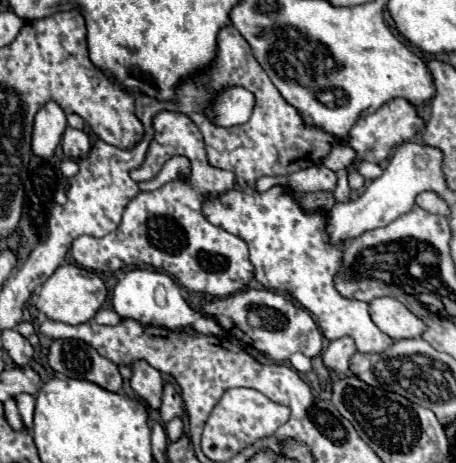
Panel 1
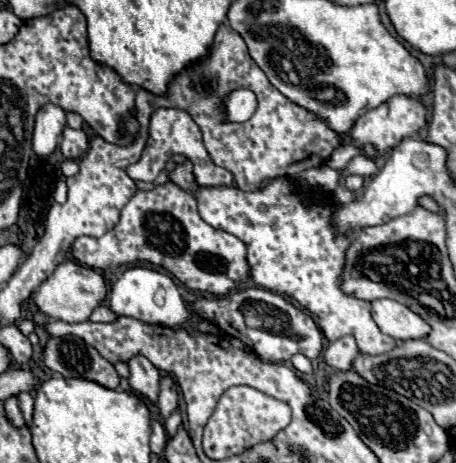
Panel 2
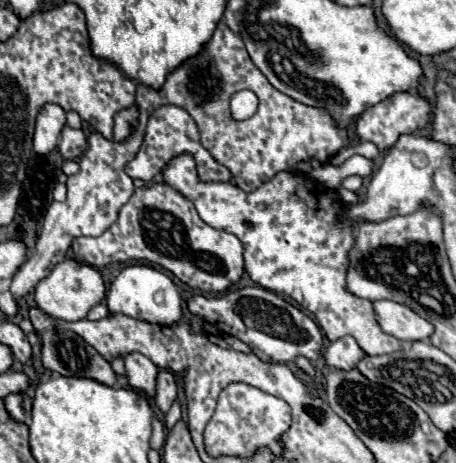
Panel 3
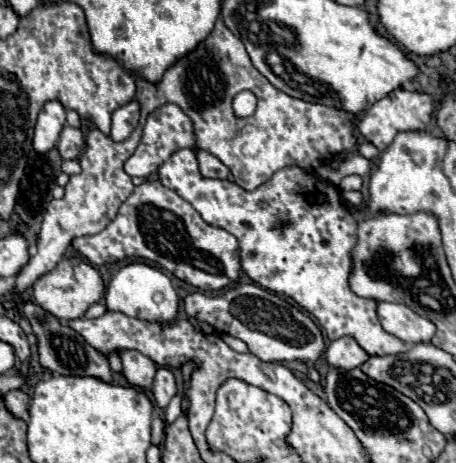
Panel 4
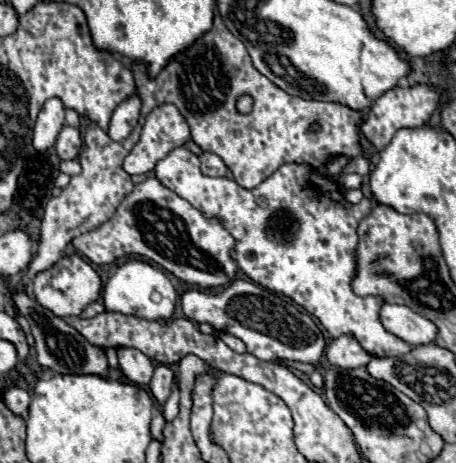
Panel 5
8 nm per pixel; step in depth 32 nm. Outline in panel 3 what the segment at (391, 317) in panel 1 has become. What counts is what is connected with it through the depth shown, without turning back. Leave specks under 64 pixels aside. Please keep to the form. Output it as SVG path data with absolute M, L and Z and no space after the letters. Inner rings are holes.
M378 300L374 302L376 320L382 326L382 330L402 342L416 342L416 340L428 340L434 332L434 326L412 312L408 306L390 302L390 300Z

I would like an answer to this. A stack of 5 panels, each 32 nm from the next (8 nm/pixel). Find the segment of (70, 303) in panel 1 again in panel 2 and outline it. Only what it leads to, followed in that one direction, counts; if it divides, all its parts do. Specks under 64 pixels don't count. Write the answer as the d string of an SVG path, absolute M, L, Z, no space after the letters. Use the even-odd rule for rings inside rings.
M72 260L58 264L52 276L46 278L36 290L38 310L54 320L64 322L84 322L90 316L90 312L104 302L104 298L106 298L106 284L102 276L96 270Z

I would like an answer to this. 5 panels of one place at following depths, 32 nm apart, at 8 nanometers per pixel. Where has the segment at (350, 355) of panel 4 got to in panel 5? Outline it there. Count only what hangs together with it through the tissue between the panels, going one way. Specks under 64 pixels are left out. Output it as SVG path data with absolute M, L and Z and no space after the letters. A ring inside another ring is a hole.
M350 334L332 340L332 344L326 348L326 356L330 364L340 368L360 368L372 360L372 356Z

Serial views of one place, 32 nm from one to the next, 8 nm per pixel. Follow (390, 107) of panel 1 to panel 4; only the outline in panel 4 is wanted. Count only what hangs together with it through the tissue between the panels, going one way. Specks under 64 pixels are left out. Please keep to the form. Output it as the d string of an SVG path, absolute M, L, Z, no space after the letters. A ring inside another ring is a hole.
M398 88L390 94L386 94L384 98L380 98L378 102L374 102L366 114L360 118L358 122L358 130L360 134L372 142L378 150L384 150L396 136L396 132L402 132L402 130L424 130L430 122L430 116L432 116L432 110L434 110L434 98L426 92L410 92L410 90L404 90L404 88Z

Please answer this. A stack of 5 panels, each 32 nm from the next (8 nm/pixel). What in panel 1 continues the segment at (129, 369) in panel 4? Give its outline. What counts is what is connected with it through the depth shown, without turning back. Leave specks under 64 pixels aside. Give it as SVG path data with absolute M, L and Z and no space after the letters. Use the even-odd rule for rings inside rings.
M136 360L132 364L132 390L148 402L150 408L160 408L160 384L164 384L162 374L152 368L146 360Z

